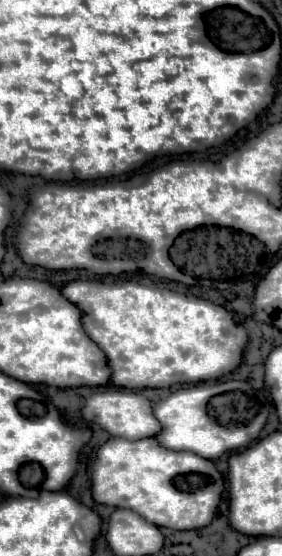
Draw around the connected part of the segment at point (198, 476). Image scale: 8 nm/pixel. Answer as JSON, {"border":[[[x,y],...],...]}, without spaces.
{"border":[[[156,437],[138,441],[108,439],[98,449],[92,473],[92,495],[98,503],[138,511],[150,523],[178,531],[208,527],[216,517],[222,491],[224,477],[210,459],[192,451],[166,449]]]}

